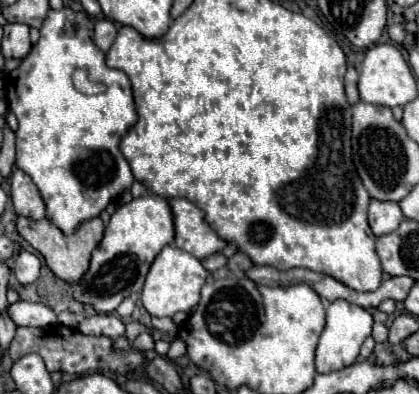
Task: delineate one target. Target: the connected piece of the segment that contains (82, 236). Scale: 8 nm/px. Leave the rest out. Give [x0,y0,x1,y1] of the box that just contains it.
[18,217,104,283]

